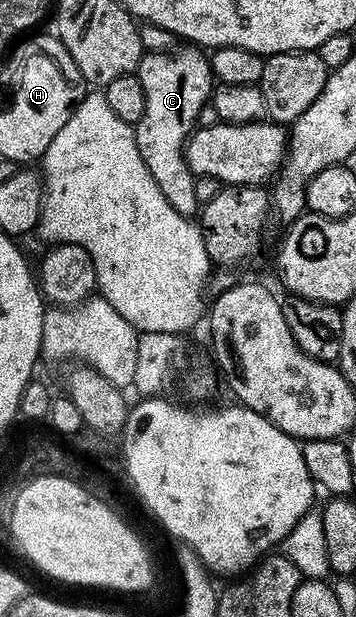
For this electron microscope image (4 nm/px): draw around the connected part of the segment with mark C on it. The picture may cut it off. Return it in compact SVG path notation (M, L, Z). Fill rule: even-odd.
M180 45L171 51L149 51L140 59L138 74L146 93L146 113L134 125L142 160L170 205L180 215L195 216L202 205L194 193L197 176L188 168L184 146L197 126L200 110L209 106L214 90L209 56L192 45Z

